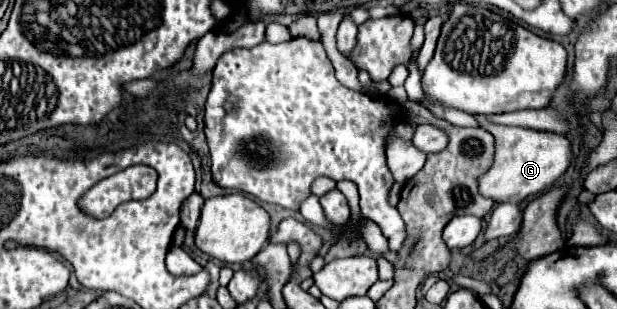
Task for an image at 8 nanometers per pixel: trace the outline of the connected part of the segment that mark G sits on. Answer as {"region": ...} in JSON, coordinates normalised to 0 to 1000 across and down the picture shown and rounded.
{"region":[[[770,375],[780,411],[802,440],[802,524],[793,557],[780,570],[776,615],[783,634],[799,641],[802,654],[844,654],[854,634],[870,634],[890,615],[922,544],[929,485],[925,460],[896,427],[874,427],[861,414],[835,414],[835,408],[802,405],[786,375]]]}

